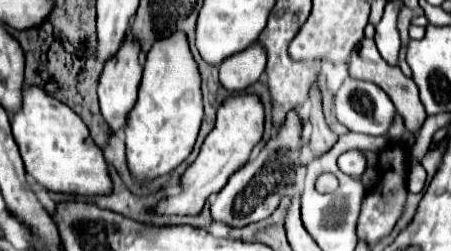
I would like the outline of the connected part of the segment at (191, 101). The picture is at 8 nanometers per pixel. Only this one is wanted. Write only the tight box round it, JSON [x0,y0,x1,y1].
[127,31,201,185]

